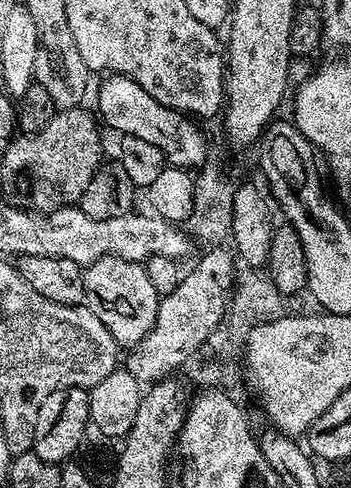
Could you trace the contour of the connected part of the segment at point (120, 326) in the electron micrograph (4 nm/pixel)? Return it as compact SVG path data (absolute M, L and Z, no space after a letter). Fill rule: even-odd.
M100 257L89 262L82 270L84 287L91 298L95 297L104 308L122 321L109 322L110 332L118 340L123 350L129 351L139 345L144 335L156 323L160 295L148 279L145 264L137 261L126 261L123 257Z

